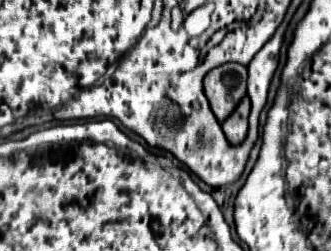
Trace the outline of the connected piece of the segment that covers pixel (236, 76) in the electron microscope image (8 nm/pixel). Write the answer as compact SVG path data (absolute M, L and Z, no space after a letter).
M225 63L215 67L205 79L205 95L217 121L223 123L247 95L247 67L239 63Z

